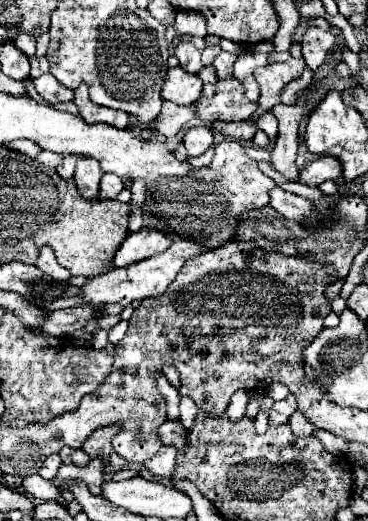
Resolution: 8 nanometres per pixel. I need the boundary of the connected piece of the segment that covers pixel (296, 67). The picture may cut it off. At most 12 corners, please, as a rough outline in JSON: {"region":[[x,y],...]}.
{"region":[[303,58],[255,70],[259,106],[271,110],[279,94],[305,70]]}

